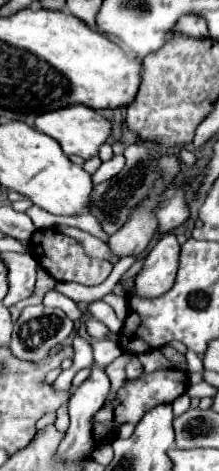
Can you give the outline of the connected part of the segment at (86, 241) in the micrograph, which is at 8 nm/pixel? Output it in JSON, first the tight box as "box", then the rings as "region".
{"box":[55,225,119,265],"region":[[[55,225],[55,229],[57,229],[57,231],[63,231],[65,235],[73,237],[75,241],[81,241],[81,247],[85,249],[85,253],[89,253],[89,257],[105,259],[105,261],[109,261],[109,263],[113,263],[113,265],[119,261],[119,259],[115,259],[115,257],[111,255],[107,243],[99,241],[97,237],[85,233],[85,231],[81,231],[81,229],[77,229],[77,227],[69,227],[69,225]]]}

